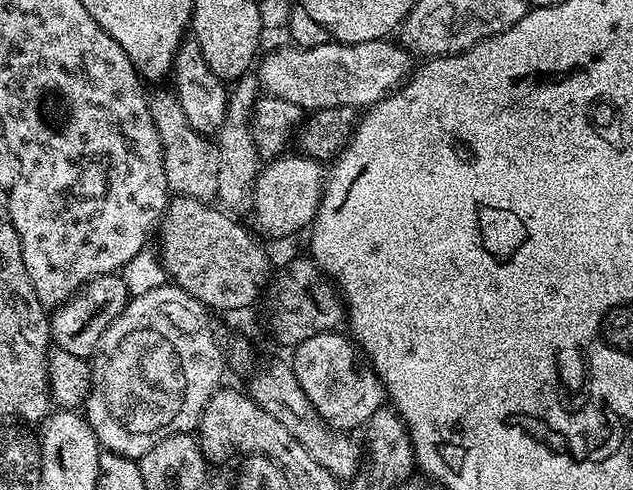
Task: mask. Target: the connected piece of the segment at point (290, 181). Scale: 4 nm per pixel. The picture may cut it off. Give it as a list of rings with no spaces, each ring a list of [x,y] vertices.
[[[302,154],[295,155],[278,158],[268,165],[265,163],[259,169],[250,206],[253,206],[253,229],[261,237],[270,240],[293,237],[302,228],[307,229],[318,212],[322,187],[325,186],[325,167],[315,158],[308,158]]]

